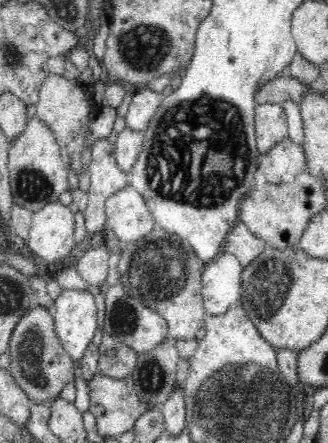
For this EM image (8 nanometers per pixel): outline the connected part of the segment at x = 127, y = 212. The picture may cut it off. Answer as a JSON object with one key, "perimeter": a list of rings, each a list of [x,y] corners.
{"perimeter":[[[131,182],[105,200],[105,226],[124,243],[140,240],[156,229],[144,197]]]}

